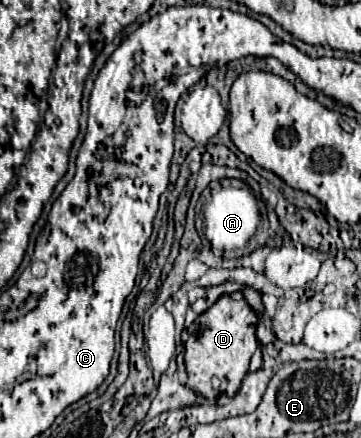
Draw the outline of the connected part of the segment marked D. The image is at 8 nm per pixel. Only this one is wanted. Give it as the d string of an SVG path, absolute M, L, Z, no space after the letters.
M228 294L220 296L206 312L202 312L188 328L188 340L184 344L184 364L188 370L186 386L204 396L210 404L220 394L234 396L248 374L248 362L258 348L256 338L256 312L242 300L236 302Z

